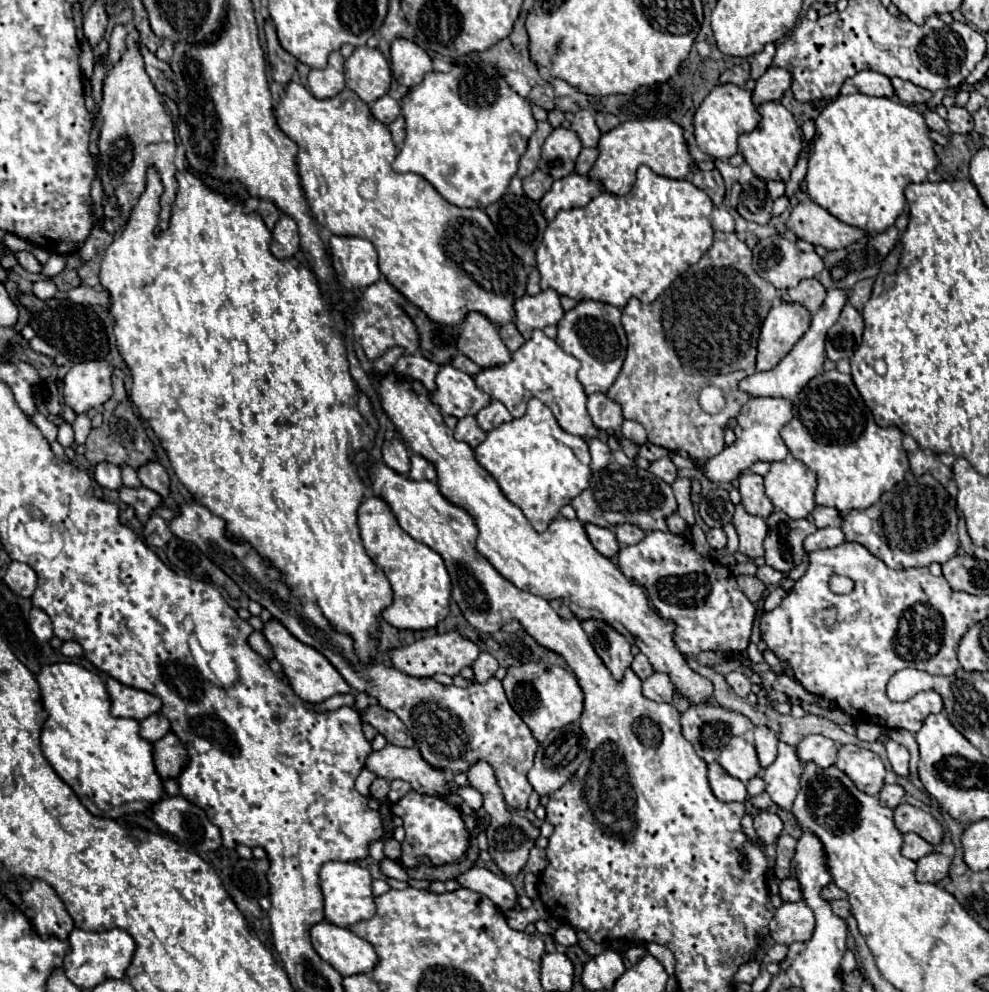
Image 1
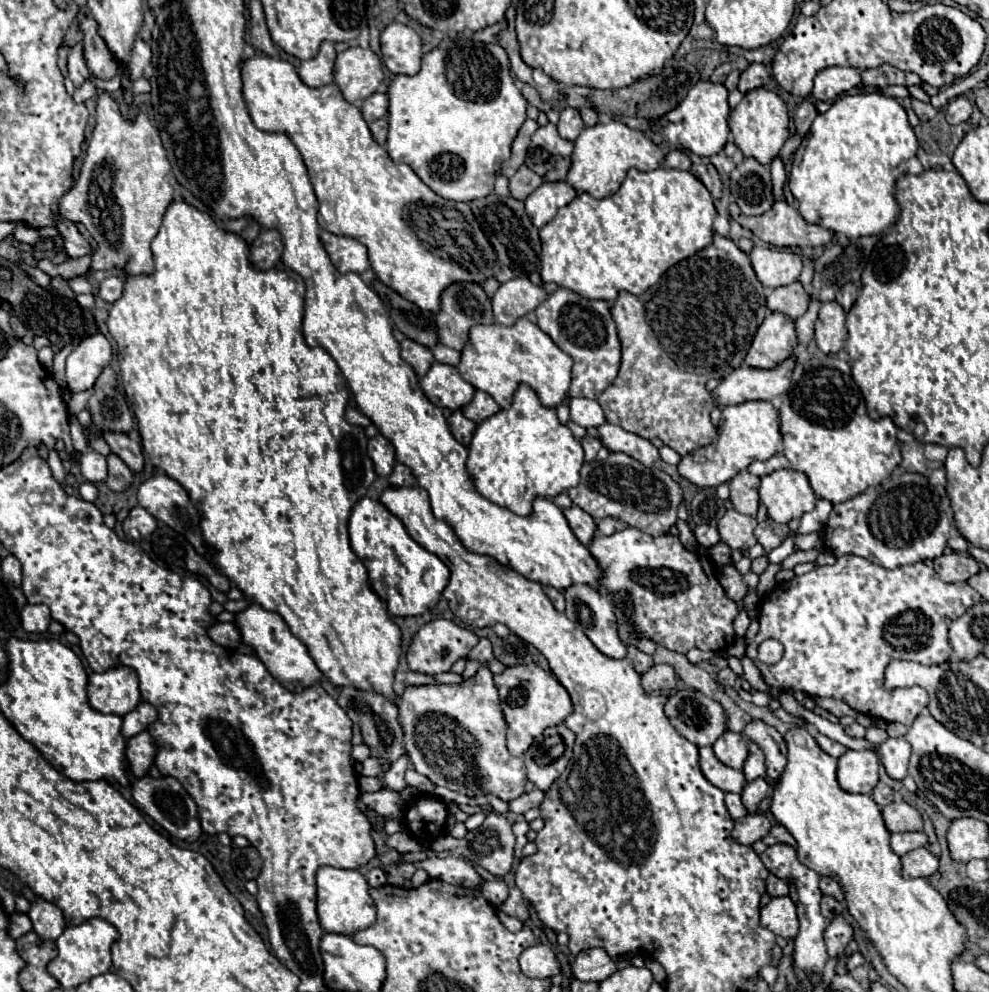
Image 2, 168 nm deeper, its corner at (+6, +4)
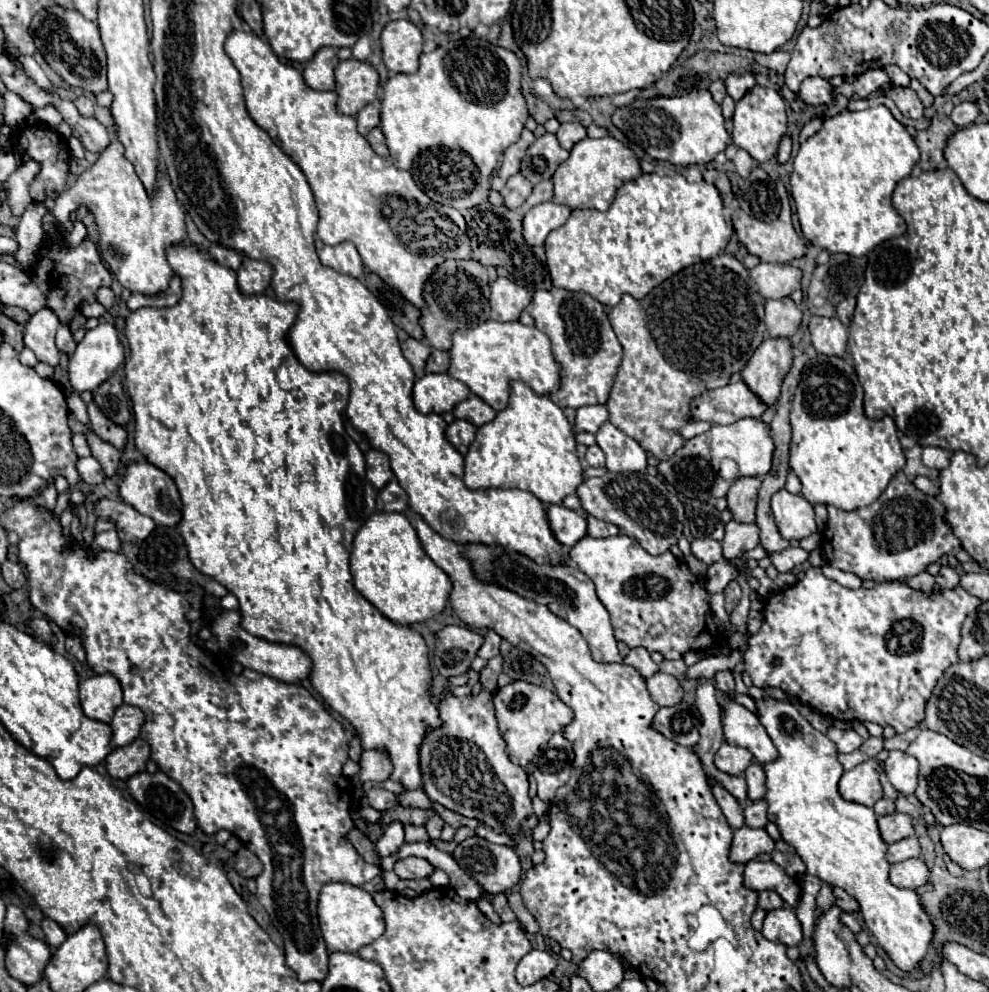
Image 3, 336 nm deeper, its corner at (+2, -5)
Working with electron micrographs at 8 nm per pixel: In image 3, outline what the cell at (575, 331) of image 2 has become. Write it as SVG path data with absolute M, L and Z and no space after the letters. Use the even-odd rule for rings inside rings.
M552 287L548 291L534 291L526 313L534 319L536 329L550 337L552 353L560 367L560 387L548 397L562 409L606 403L622 361L622 345L616 339L602 303L586 293Z

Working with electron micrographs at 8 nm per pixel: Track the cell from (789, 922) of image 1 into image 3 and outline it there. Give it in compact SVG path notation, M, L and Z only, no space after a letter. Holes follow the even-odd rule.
M790 907L768 911L764 919L762 935L768 941L776 941L786 947L802 943L802 927L800 927L800 921L796 919L796 913Z

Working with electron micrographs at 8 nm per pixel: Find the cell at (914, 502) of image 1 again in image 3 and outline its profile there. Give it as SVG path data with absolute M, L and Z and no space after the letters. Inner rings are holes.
M896 477L886 491L868 507L842 511L828 507L828 525L822 537L822 555L830 567L856 573L860 579L898 581L914 577L942 555L948 555L958 539L950 529L938 529L926 503L926 495L912 483L900 483Z

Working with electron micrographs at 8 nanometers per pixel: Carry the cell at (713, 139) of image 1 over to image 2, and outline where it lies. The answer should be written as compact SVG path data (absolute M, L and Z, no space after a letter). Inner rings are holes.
M696 82L682 104L668 112L664 118L652 122L654 134L660 138L666 138L674 144L680 144L684 150L696 154L696 156L714 156L718 154L728 138L728 116L730 116L730 106L728 106L728 88L724 84L714 84L714 82Z

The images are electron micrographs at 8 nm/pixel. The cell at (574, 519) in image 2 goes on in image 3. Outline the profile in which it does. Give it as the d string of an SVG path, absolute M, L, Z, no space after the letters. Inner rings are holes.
M546 505L546 519L554 537L566 547L586 535L586 517L564 505Z

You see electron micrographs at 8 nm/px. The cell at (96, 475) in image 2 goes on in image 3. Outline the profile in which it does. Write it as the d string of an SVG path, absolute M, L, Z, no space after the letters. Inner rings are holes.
M80 457L76 463L76 471L88 485L98 485L104 481L104 471L94 457Z

